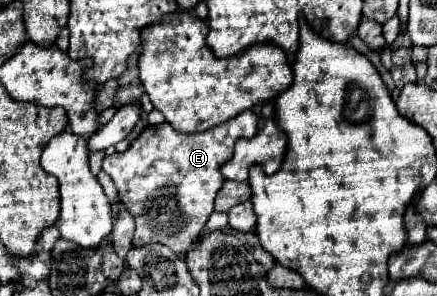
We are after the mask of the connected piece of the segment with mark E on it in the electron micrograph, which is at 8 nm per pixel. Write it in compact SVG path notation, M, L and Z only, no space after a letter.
M253 111L239 113L233 121L225 125L217 125L217 129L209 129L205 133L177 133L169 123L149 125L125 153L115 153L105 157L103 171L113 179L119 199L127 205L129 213L135 219L135 235L133 247L143 247L149 243L167 245L175 255L185 257L191 247L201 239L205 223L215 209L215 197L223 187L225 177L221 175L221 167L233 157L233 145L237 139L251 139L257 135L257 115Z

